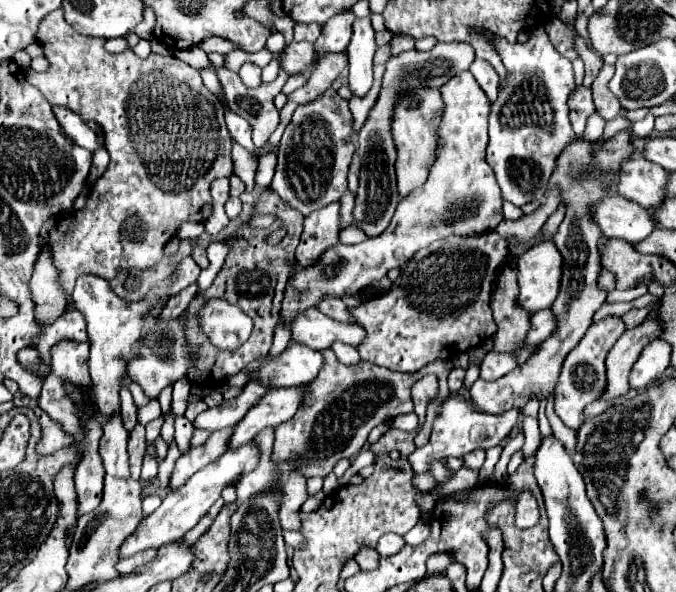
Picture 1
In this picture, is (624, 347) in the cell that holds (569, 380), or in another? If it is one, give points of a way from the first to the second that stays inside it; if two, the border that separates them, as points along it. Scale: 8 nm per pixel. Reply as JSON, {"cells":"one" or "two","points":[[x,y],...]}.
{"cells":"two","points":[[600,399],[604,395],[606,386],[606,357],[615,345],[615,342],[626,330]]}

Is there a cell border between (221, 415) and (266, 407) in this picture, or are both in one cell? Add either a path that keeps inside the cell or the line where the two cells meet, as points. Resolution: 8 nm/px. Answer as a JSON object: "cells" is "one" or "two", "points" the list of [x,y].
{"cells":"two","points":[[232,427],[238,424],[239,420],[245,417],[249,408],[257,404],[270,389]]}

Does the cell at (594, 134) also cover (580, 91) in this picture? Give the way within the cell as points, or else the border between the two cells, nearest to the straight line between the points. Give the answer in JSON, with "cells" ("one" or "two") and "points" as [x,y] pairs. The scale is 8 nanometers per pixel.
{"cells":"two","points":[[582,138],[583,134],[585,133],[585,128],[588,119],[596,111]]}

